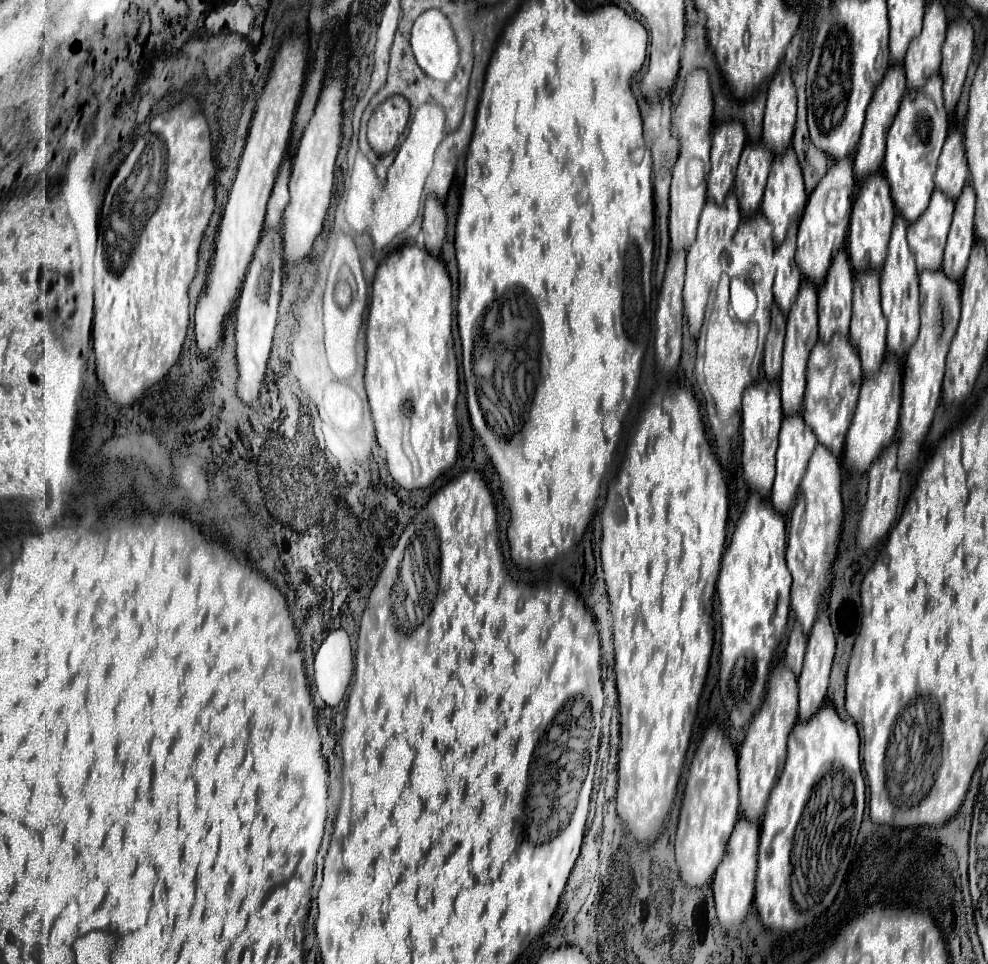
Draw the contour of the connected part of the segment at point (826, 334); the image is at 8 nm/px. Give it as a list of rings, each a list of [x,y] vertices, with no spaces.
[[[840,248],[832,258],[828,274],[818,290],[818,326],[820,340],[830,340],[832,334],[848,336],[852,302],[852,266],[846,250]]]

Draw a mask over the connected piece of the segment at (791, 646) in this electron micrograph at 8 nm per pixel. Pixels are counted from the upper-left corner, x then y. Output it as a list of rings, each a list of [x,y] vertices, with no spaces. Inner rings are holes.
[[[796,622],[792,626],[792,632],[788,636],[788,646],[786,646],[786,666],[792,668],[792,672],[796,676],[800,674],[800,668],[802,668],[804,650],[806,650],[806,636],[804,636],[800,624]]]

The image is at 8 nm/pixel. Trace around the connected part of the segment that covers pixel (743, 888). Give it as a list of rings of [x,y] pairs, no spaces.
[[[740,816],[732,836],[728,840],[726,852],[722,862],[716,868],[716,874],[712,878],[712,892],[714,892],[714,902],[716,902],[716,916],[720,924],[728,930],[728,934],[736,934],[752,900],[754,900],[754,876],[756,876],[756,850],[758,850],[758,822],[748,820],[746,816]]]

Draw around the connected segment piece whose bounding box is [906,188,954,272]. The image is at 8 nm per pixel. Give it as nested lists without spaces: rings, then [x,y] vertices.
[[[936,188],[926,212],[914,224],[908,226],[906,238],[910,250],[916,256],[918,272],[942,266],[942,254],[952,212],[954,212],[954,200]]]

